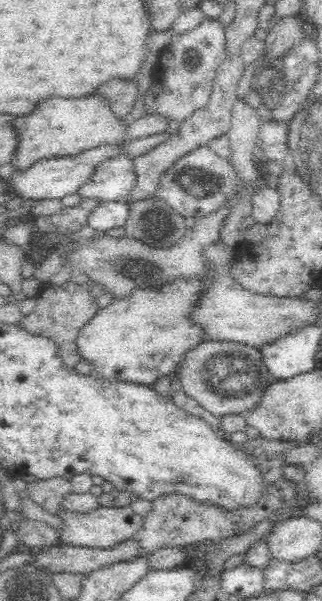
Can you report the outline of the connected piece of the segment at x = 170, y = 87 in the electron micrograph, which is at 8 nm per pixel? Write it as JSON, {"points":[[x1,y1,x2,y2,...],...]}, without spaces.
{"points":[[206,19,194,30,185,32,185,34,177,36,170,42,152,69,151,85,147,92,145,92,145,96,143,96,143,106,146,113,163,114,171,121,182,123,197,109,203,108,209,102,215,75,219,67,227,59,227,54,225,53,225,32,226,26,217,19]]}

